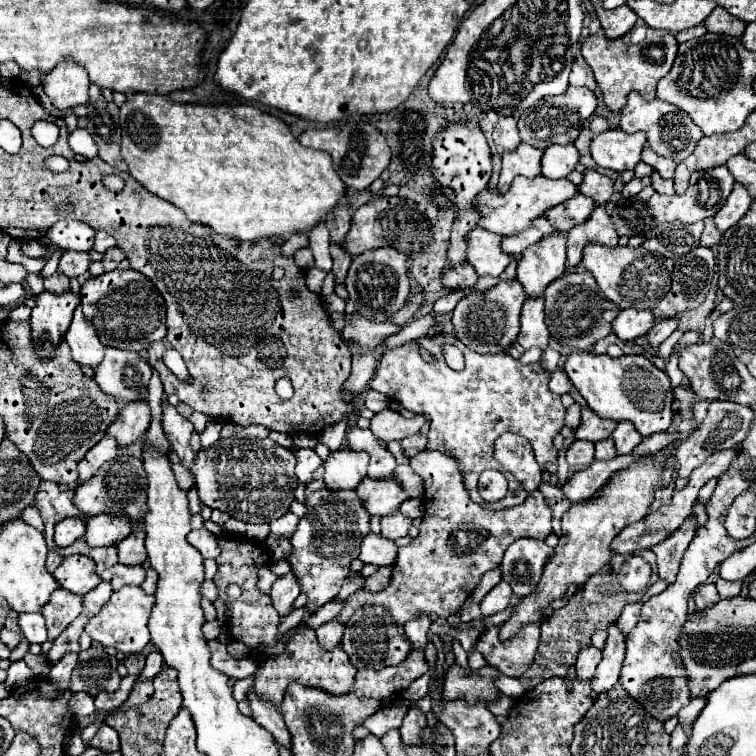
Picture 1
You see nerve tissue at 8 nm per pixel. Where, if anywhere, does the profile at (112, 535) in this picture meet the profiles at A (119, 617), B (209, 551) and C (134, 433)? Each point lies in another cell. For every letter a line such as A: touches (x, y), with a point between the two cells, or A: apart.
A: apart
B: apart
C: apart

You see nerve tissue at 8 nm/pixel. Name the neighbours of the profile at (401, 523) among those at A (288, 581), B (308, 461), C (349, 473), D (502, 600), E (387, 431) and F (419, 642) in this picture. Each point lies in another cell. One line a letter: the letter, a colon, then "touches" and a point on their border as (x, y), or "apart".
A: apart
B: apart
C: apart
D: apart
E: apart
F: apart

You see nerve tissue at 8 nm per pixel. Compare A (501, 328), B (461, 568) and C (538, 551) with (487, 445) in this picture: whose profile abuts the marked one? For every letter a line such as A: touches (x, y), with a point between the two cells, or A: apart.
A: touches (474, 350)
B: touches (459, 472)
C: apart

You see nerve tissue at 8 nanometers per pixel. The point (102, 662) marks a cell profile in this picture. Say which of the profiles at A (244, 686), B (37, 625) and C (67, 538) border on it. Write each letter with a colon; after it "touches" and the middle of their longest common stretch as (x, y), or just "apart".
A: apart
B: apart
C: apart

